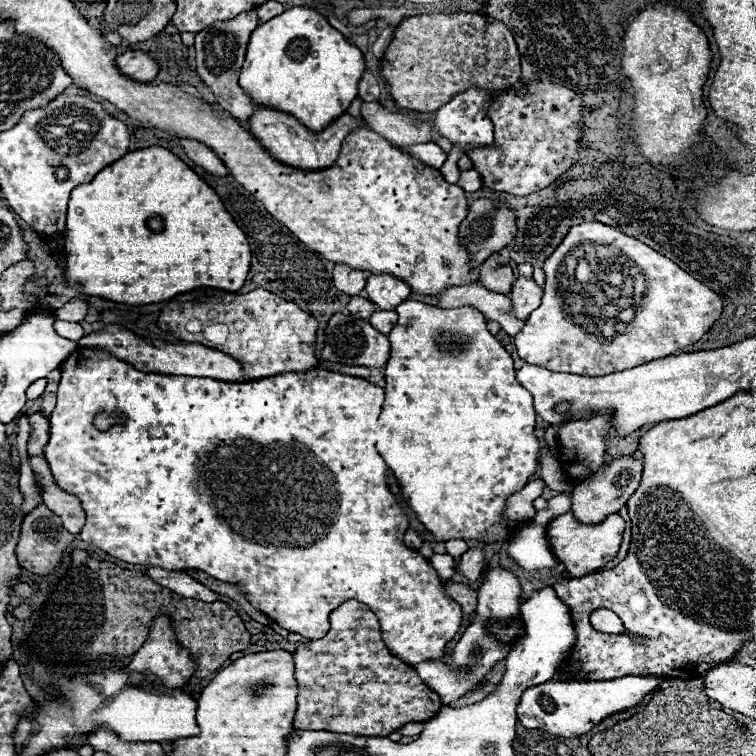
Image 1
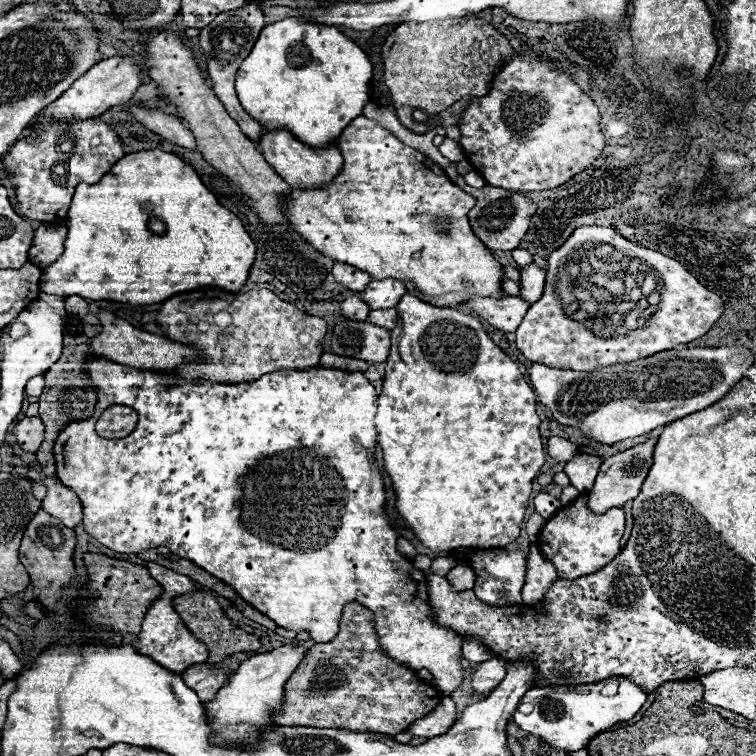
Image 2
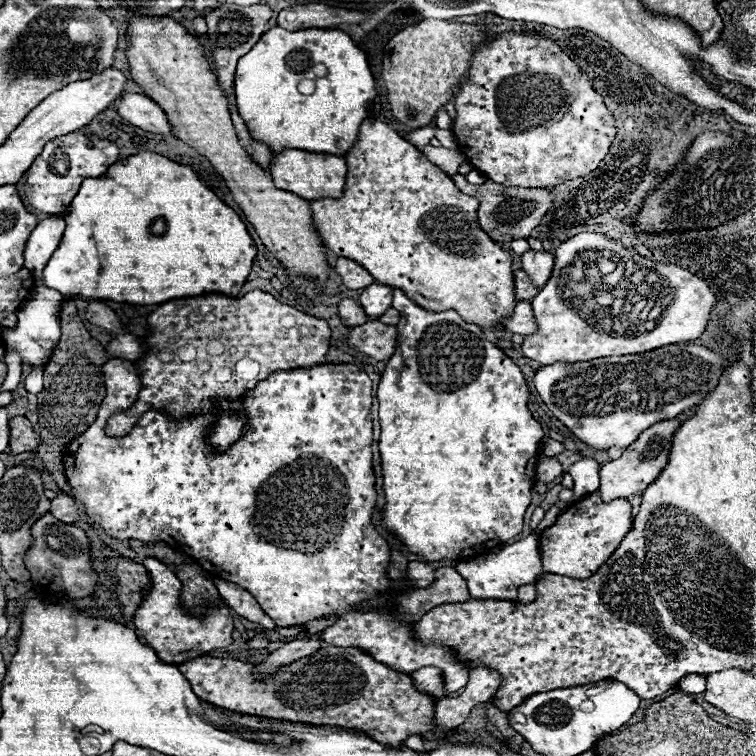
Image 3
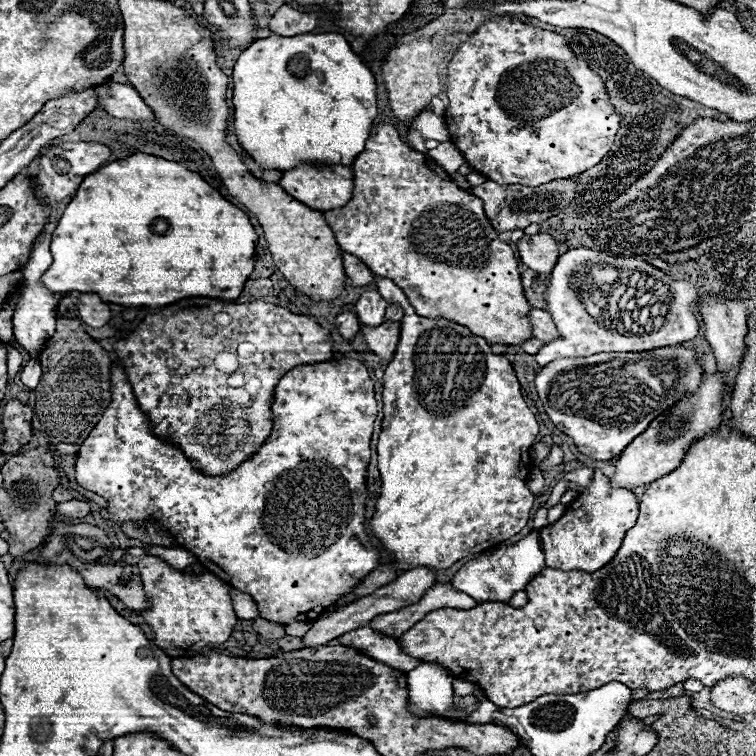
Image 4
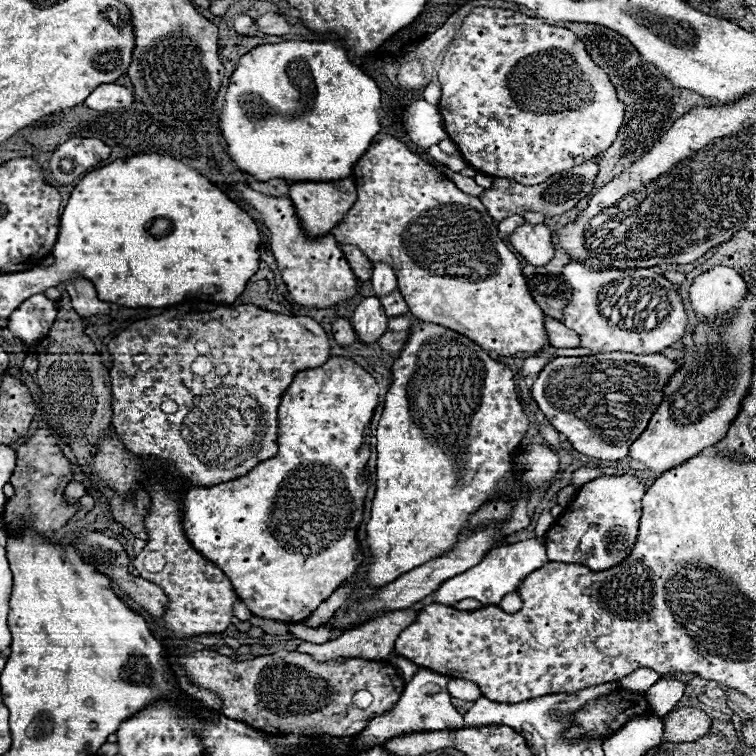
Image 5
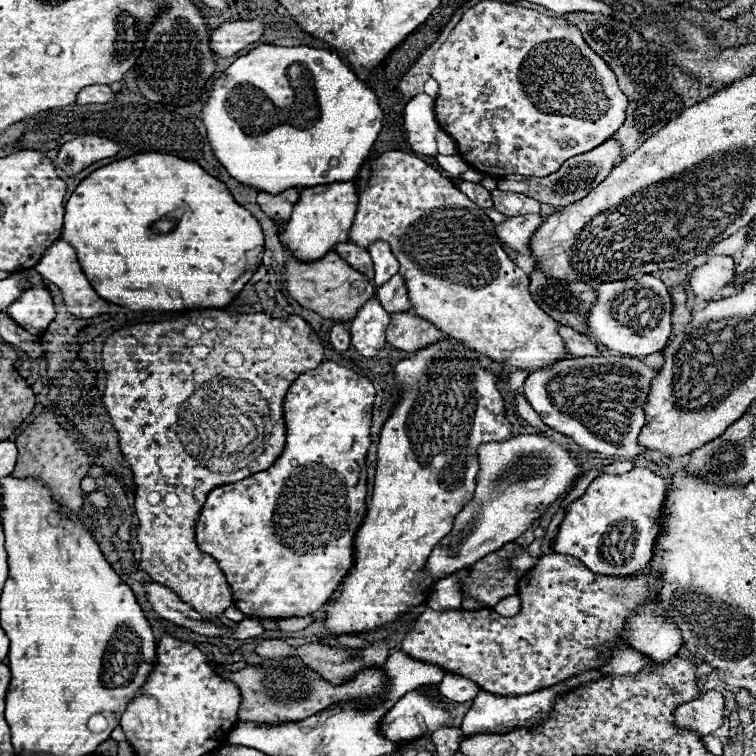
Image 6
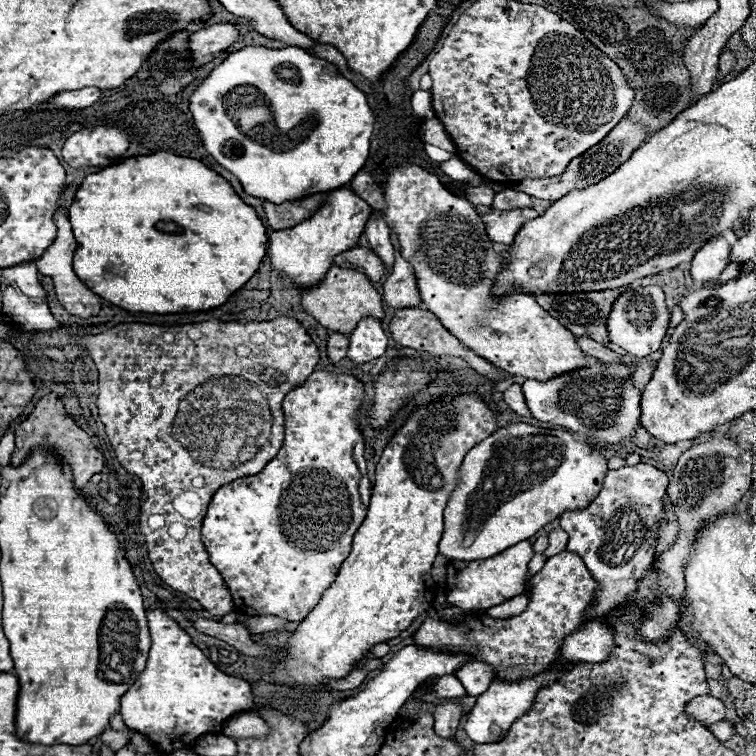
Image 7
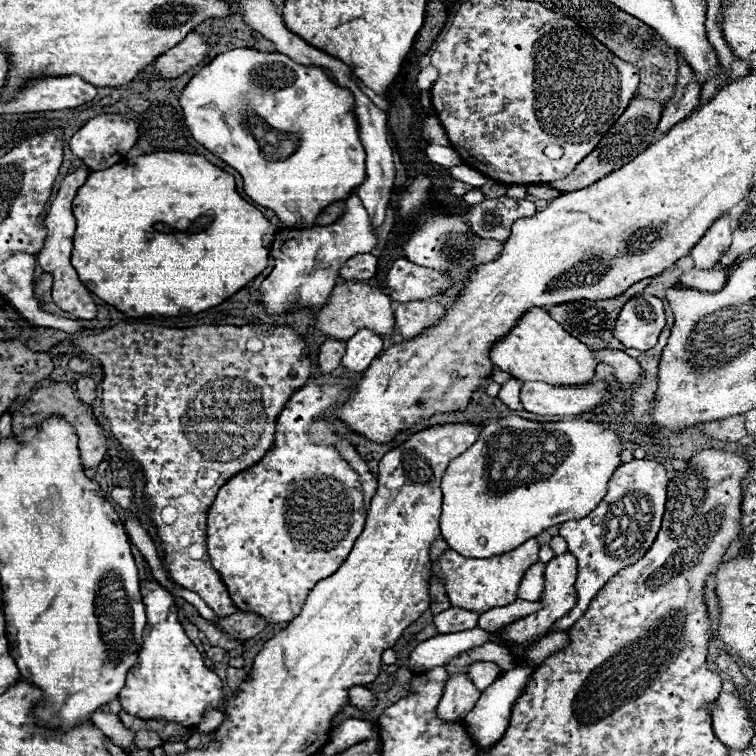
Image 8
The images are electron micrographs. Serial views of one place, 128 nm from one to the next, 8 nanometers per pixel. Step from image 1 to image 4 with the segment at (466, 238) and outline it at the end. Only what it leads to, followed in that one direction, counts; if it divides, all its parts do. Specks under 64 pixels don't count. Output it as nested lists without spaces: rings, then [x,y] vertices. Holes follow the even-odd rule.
[[[568,178],[568,180],[554,180],[536,188],[528,188],[520,184],[496,184],[492,180],[486,180],[484,184],[474,186],[470,192],[484,200],[486,216],[492,228],[500,234],[500,232],[524,230],[530,224],[542,224],[544,220],[552,218],[552,214],[558,214],[576,196],[576,182],[574,178]]]

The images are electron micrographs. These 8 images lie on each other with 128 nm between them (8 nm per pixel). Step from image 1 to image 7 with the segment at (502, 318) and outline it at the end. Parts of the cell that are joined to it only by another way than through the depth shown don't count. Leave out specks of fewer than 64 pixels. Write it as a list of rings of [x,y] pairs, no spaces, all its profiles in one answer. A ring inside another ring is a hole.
[[[576,336],[576,342],[578,342],[578,346],[580,346],[580,350],[582,350],[584,354],[594,356],[594,358],[598,358],[600,362],[608,362],[608,364],[612,364],[612,362],[622,362],[616,352],[608,350],[606,346],[602,346],[602,344],[598,344],[598,342],[590,340],[590,338]]]

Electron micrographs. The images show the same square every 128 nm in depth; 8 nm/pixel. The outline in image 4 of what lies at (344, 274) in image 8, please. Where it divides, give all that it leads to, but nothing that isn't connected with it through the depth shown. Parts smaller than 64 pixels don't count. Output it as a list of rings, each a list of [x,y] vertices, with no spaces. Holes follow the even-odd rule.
[[[342,254],[342,258],[344,258],[346,276],[350,278],[350,282],[354,286],[366,286],[366,284],[374,282],[374,274],[368,270],[368,266],[360,258],[356,258],[352,254]]]

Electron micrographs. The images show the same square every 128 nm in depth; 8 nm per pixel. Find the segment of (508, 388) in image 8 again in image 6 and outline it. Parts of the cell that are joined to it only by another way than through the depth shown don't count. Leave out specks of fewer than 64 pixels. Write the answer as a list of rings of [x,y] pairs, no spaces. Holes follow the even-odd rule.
[[[516,396],[516,404],[518,404],[518,412],[520,412],[520,416],[530,424],[530,426],[534,426],[534,428],[538,428],[540,432],[546,432],[546,430],[550,430],[542,420],[540,420],[540,416],[532,410],[532,406],[528,404],[528,400],[524,398],[524,396]]]

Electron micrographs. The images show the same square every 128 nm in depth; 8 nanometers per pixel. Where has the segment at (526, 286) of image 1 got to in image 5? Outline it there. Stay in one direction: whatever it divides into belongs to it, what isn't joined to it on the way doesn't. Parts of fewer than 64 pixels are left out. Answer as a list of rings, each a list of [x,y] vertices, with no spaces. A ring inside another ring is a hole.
[[[524,222],[516,232],[510,234],[510,242],[532,266],[546,266],[554,258],[552,232],[544,224],[530,226]]]

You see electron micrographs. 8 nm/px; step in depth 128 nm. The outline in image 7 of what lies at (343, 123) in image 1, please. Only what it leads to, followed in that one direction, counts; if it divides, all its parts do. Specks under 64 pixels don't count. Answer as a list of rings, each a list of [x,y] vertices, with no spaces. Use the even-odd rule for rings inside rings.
[[[348,188],[330,190],[326,202],[318,208],[314,216],[288,230],[272,232],[268,252],[272,256],[274,268],[280,270],[284,276],[288,276],[296,288],[314,286],[316,282],[320,282],[320,278],[324,278],[324,274],[332,266],[336,252],[340,254],[346,248],[358,246],[358,238],[364,232],[368,216],[370,216],[370,206],[358,194],[354,194]]]

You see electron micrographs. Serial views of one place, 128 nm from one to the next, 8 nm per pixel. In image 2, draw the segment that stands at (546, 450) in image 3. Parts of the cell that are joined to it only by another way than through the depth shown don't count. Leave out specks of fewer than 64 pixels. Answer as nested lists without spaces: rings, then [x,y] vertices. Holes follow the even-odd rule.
[[[550,436],[548,454],[558,462],[570,462],[576,454],[576,444],[572,444],[570,440],[564,440],[560,436]]]

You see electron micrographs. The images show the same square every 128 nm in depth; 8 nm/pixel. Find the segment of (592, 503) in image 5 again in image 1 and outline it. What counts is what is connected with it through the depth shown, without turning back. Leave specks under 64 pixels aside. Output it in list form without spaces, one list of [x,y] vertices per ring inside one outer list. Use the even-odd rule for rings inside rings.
[[[566,512],[548,524],[548,542],[556,558],[566,566],[566,570],[572,576],[580,578],[606,566],[618,554],[622,544],[622,532],[624,532],[624,520],[620,518],[620,514],[610,514],[604,522],[596,526],[580,526],[580,522],[572,518],[572,512]]]

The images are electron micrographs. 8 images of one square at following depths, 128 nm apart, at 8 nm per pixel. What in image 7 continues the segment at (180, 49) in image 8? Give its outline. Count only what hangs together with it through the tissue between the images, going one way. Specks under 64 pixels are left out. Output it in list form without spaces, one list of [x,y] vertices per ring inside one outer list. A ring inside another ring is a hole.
[[[214,24],[192,34],[192,60],[194,66],[202,66],[222,56],[228,46],[240,40],[242,34],[234,24]]]

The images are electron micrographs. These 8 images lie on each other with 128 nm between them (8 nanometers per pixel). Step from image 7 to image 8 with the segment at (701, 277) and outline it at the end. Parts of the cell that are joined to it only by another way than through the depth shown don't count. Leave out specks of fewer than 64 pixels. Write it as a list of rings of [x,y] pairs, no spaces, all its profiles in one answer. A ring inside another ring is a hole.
[[[726,214],[724,218],[718,218],[712,224],[712,228],[708,228],[704,238],[692,248],[690,254],[694,258],[694,266],[698,270],[714,268],[724,256],[724,252],[730,248],[730,244],[732,244],[732,230],[728,224],[728,214]]]

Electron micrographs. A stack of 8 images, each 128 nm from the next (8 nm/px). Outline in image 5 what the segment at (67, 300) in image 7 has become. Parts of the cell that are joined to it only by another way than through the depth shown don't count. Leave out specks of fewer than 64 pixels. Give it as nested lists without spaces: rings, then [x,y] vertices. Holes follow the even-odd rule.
[[[72,280],[72,282],[66,282],[64,286],[66,286],[66,291],[72,298],[72,308],[80,316],[90,318],[90,316],[98,316],[98,314],[108,314],[110,312],[108,302],[98,300],[92,282],[88,282],[88,280]]]

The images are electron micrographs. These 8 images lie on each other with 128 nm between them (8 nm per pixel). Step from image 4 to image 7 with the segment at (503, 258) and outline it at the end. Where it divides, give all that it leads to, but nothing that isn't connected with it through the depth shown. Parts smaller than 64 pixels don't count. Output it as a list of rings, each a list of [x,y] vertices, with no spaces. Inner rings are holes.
[[[404,162],[386,170],[386,180],[384,180],[384,184],[382,184],[382,196],[384,196],[386,208],[384,208],[384,210],[376,210],[376,212],[380,212],[382,220],[390,226],[390,230],[396,232],[398,244],[400,244],[400,256],[402,256],[402,258],[410,260],[408,252],[410,252],[410,244],[412,244],[412,264],[410,264],[410,266],[412,266],[414,272],[416,272],[416,284],[418,284],[418,292],[420,292],[420,302],[422,302],[422,306],[424,306],[426,310],[430,310],[430,312],[440,320],[440,324],[442,324],[444,328],[448,328],[448,332],[454,334],[466,348],[472,348],[478,356],[486,358],[490,364],[494,364],[494,366],[502,368],[502,370],[506,370],[506,372],[512,374],[512,376],[534,378],[534,380],[554,378],[556,374],[564,374],[564,372],[570,372],[570,370],[574,370],[574,368],[586,364],[586,362],[584,362],[584,352],[576,346],[576,340],[574,340],[574,336],[570,334],[570,330],[564,330],[564,326],[560,326],[560,322],[556,322],[556,318],[552,318],[552,316],[548,316],[548,312],[540,310],[540,306],[536,304],[536,300],[534,300],[532,294],[526,294],[526,292],[520,292],[520,290],[510,290],[510,294],[504,294],[504,296],[494,296],[494,294],[492,294],[496,276],[504,270],[504,262],[502,262],[500,254],[494,252],[494,248],[492,248],[494,242],[488,238],[486,226],[484,226],[480,214],[474,210],[474,206],[472,206],[466,198],[456,196],[456,194],[452,194],[450,190],[446,190],[444,184],[438,180],[436,174],[430,174],[430,172],[424,170],[422,166],[404,164]]]

